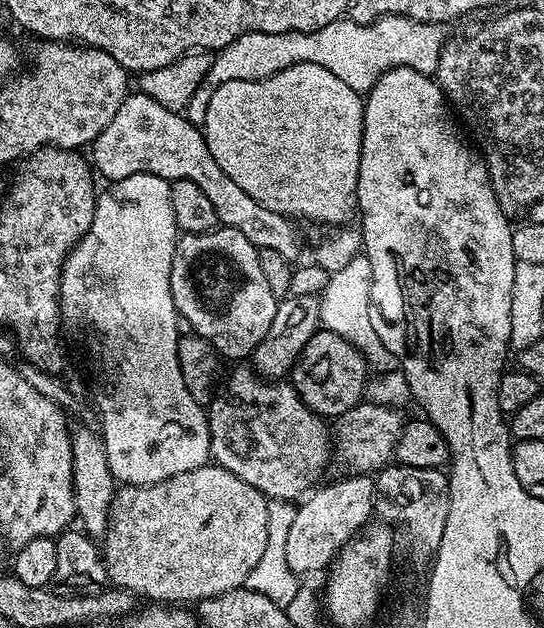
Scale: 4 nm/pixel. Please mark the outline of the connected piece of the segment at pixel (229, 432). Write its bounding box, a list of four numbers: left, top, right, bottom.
[207,365,331,499]

